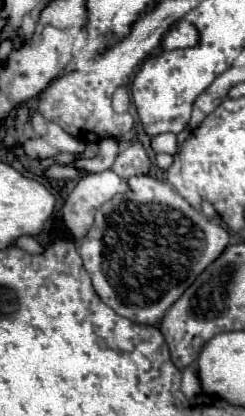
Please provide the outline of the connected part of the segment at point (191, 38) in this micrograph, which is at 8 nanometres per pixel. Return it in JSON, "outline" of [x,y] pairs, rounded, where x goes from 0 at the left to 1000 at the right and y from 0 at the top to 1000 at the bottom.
{"outline":[[[739,46],[731,55],[714,55],[682,84],[665,89],[665,113],[673,118],[731,118],[731,113],[780,113],[796,108],[812,94],[812,75],[796,70],[796,60],[780,60],[771,50]]]}

